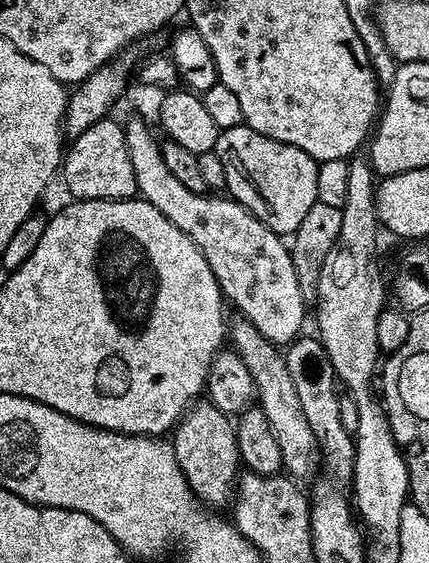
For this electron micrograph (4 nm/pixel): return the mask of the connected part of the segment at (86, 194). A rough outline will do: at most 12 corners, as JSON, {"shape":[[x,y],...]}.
{"shape":[[100,119],[71,140],[73,200],[137,194],[123,126]]}

